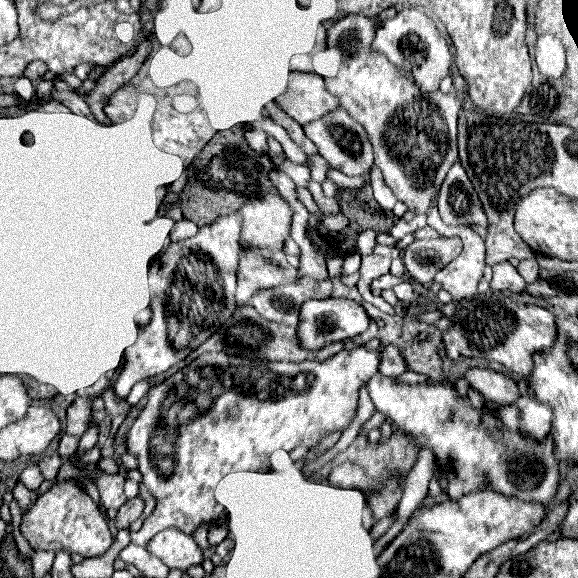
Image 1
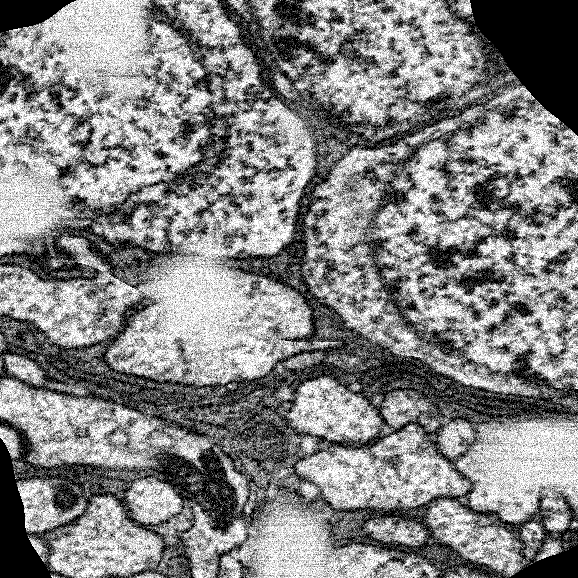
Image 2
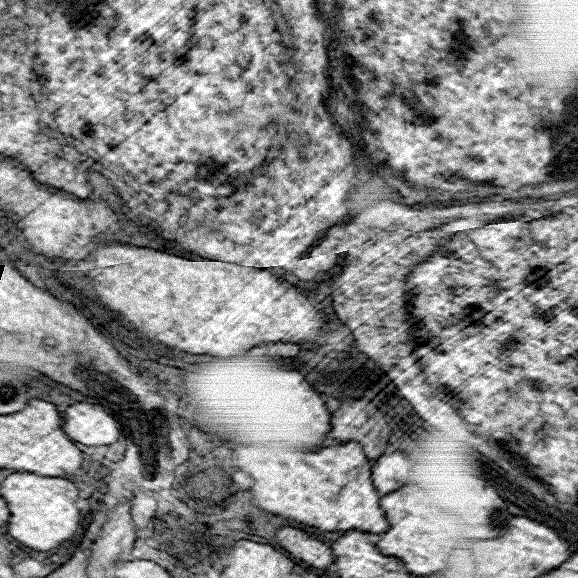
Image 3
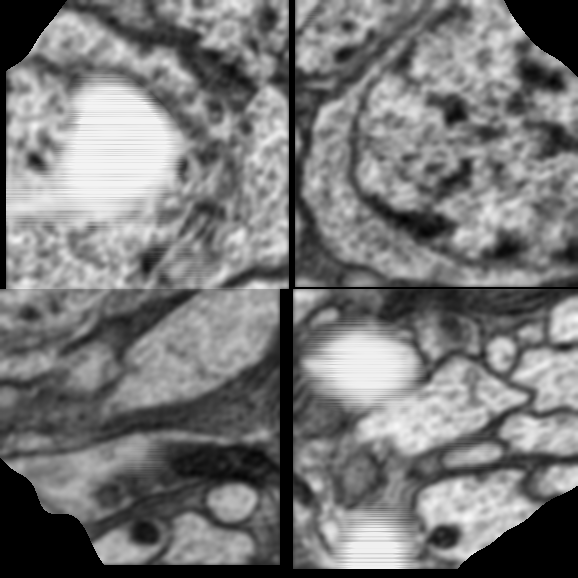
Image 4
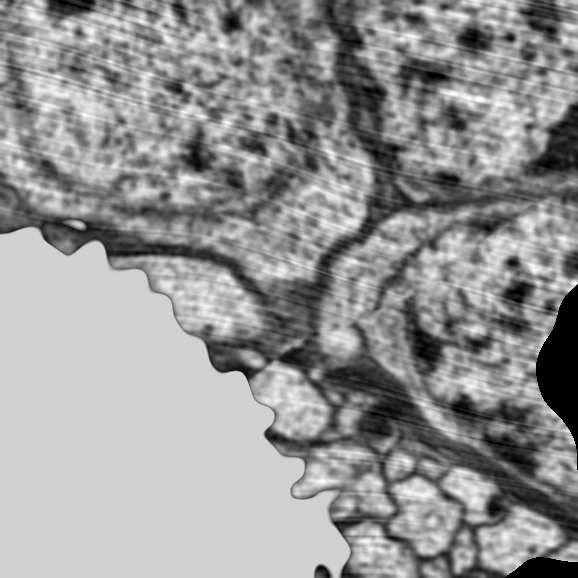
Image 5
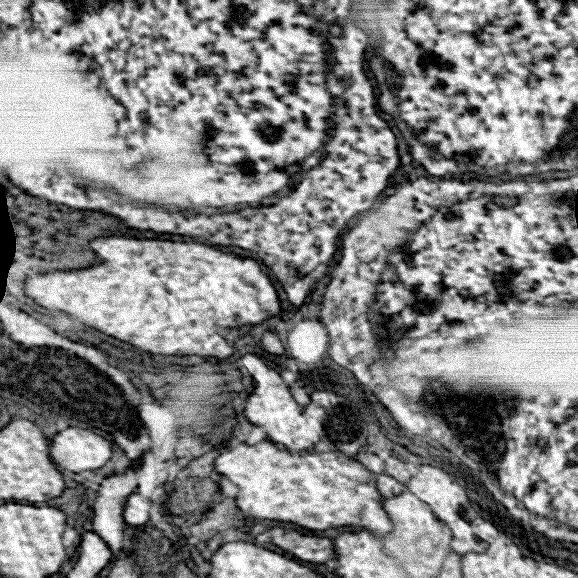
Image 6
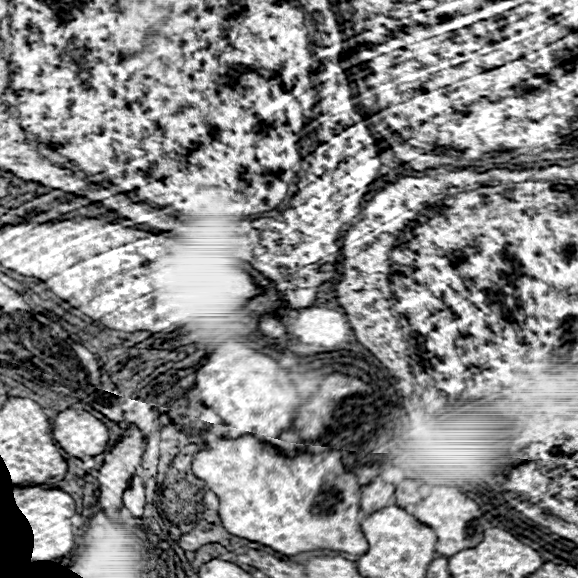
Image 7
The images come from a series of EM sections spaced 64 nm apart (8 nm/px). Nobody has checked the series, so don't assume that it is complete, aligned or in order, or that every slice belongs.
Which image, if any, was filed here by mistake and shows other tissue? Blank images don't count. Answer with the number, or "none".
1

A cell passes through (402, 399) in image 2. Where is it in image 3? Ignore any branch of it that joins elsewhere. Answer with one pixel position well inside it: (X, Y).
(354, 420)

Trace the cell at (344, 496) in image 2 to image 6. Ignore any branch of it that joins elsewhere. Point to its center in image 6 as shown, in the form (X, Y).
(327, 490)

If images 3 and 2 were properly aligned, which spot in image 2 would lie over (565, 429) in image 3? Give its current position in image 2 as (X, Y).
(570, 339)

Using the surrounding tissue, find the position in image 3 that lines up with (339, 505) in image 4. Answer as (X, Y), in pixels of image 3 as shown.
(172, 491)

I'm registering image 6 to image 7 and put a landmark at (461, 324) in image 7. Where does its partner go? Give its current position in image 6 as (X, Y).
(444, 315)

